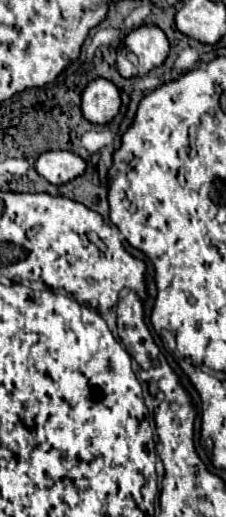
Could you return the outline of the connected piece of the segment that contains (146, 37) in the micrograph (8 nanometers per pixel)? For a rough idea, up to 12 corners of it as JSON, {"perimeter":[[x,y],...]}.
{"perimeter":[[143,25],[125,37],[139,57],[117,55],[121,77],[139,77],[163,65],[169,41],[159,27]]}

